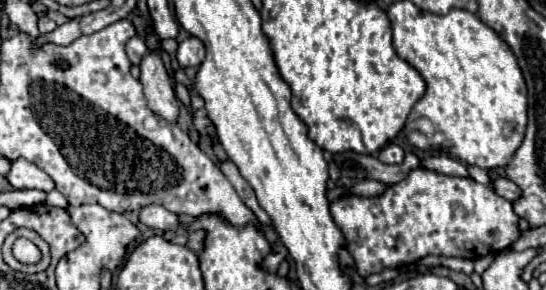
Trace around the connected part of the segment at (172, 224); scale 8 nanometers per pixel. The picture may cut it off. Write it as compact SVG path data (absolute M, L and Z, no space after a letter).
M155 204L141 208L139 222L155 230L175 230L179 226L179 218L173 212L165 210L163 206L155 206Z

